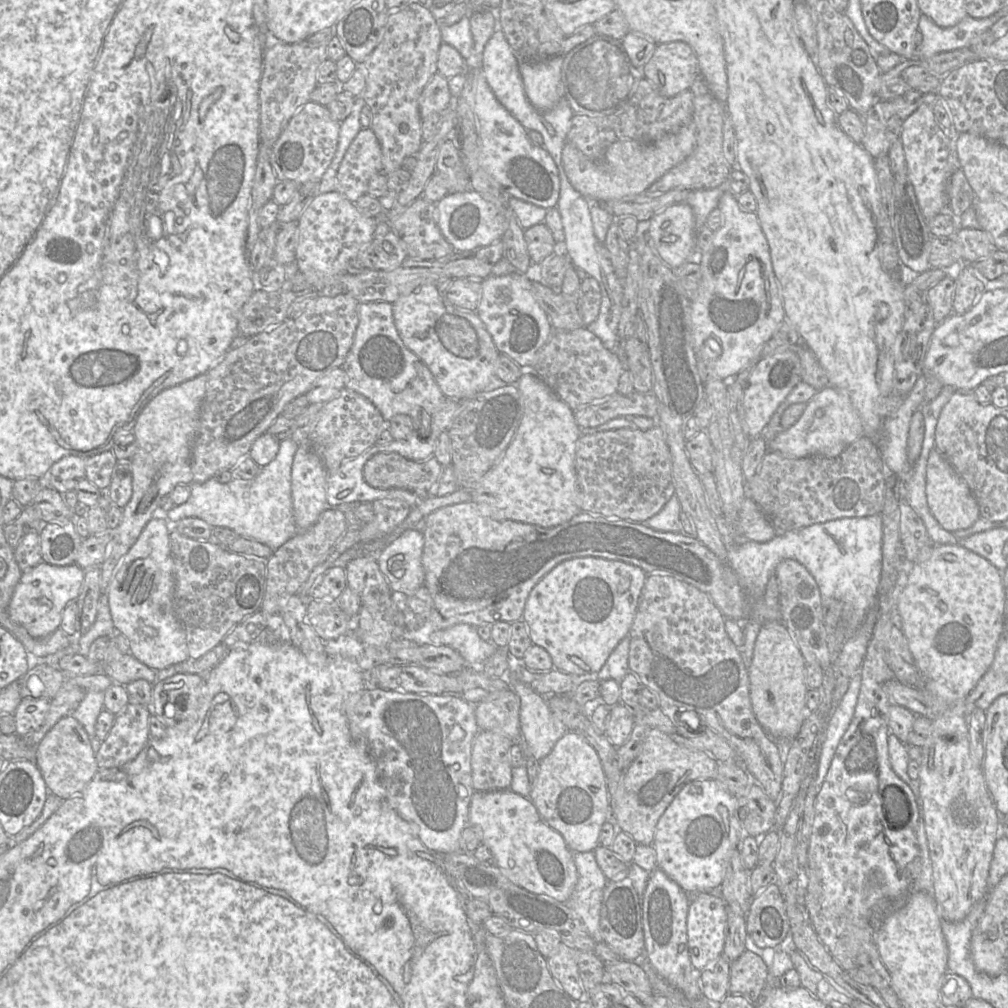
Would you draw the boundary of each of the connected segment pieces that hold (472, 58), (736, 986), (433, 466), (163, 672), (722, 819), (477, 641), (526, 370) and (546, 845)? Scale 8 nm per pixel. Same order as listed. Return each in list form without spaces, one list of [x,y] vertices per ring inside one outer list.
[[[465,15],[453,25],[439,24],[442,42],[459,51],[469,69],[477,69],[477,58],[473,49],[474,42],[470,29],[470,20]]]
[[[746,949],[731,962],[729,994],[744,997],[756,1005],[770,980],[769,969],[762,956]]]
[[[394,452],[378,453],[365,463],[363,478],[368,485],[378,489],[407,489],[413,492],[419,501],[430,497],[429,490],[439,479],[441,471],[442,466],[433,456],[425,461],[412,461]]]
[[[220,643],[214,649],[210,650],[198,659],[188,658],[184,662],[156,671],[156,679],[160,681],[180,673],[207,674],[220,662],[228,650],[229,648],[226,648],[222,643]]]
[[[716,779],[694,780],[681,788],[658,820],[653,840],[653,847],[657,857],[657,867],[664,871],[685,892],[718,892],[724,879],[728,860],[732,852],[740,847],[744,836],[742,826],[737,818],[737,797],[730,794]]]
[[[457,624],[434,631],[429,635],[427,645],[453,648],[463,657],[467,666],[481,666],[498,649],[491,640],[483,640],[476,627],[469,624]]]
[[[521,367],[522,375],[516,382],[516,386],[519,390],[521,402],[522,402],[522,417],[520,419],[518,428],[511,442],[505,449],[499,460],[493,465],[493,467],[483,476],[477,486],[471,490],[472,501],[479,504],[482,512],[496,520],[514,520],[529,524],[534,524],[544,528],[552,528],[569,521],[576,514],[581,512],[576,503],[576,491],[577,491],[577,477],[575,470],[575,453],[576,443],[581,436],[580,427],[577,425],[574,418],[574,411],[562,401],[546,384],[545,382],[534,372],[532,367]]]
[[[510,788],[486,792],[474,790],[468,825],[482,828],[482,843],[490,849],[496,866],[512,883],[559,902],[570,898],[577,882],[573,853],[562,835],[542,820],[529,797],[517,794]]]

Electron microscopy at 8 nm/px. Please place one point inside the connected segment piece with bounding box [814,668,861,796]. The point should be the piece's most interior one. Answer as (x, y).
(837, 725)

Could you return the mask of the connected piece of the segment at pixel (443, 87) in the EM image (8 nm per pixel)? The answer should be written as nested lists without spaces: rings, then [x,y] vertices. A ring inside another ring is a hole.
[[[439,73],[433,75],[424,87],[418,103],[421,119],[431,113],[442,113],[451,107],[454,98],[450,94],[448,79]]]

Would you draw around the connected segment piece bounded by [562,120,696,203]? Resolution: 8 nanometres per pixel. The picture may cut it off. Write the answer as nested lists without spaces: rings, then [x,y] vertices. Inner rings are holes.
[[[693,120],[677,133],[663,137],[651,144],[636,140],[618,140],[606,150],[599,162],[594,162],[566,142],[562,151],[562,165],[571,185],[589,201],[605,202],[644,193],[665,173],[687,158],[696,144]]]

